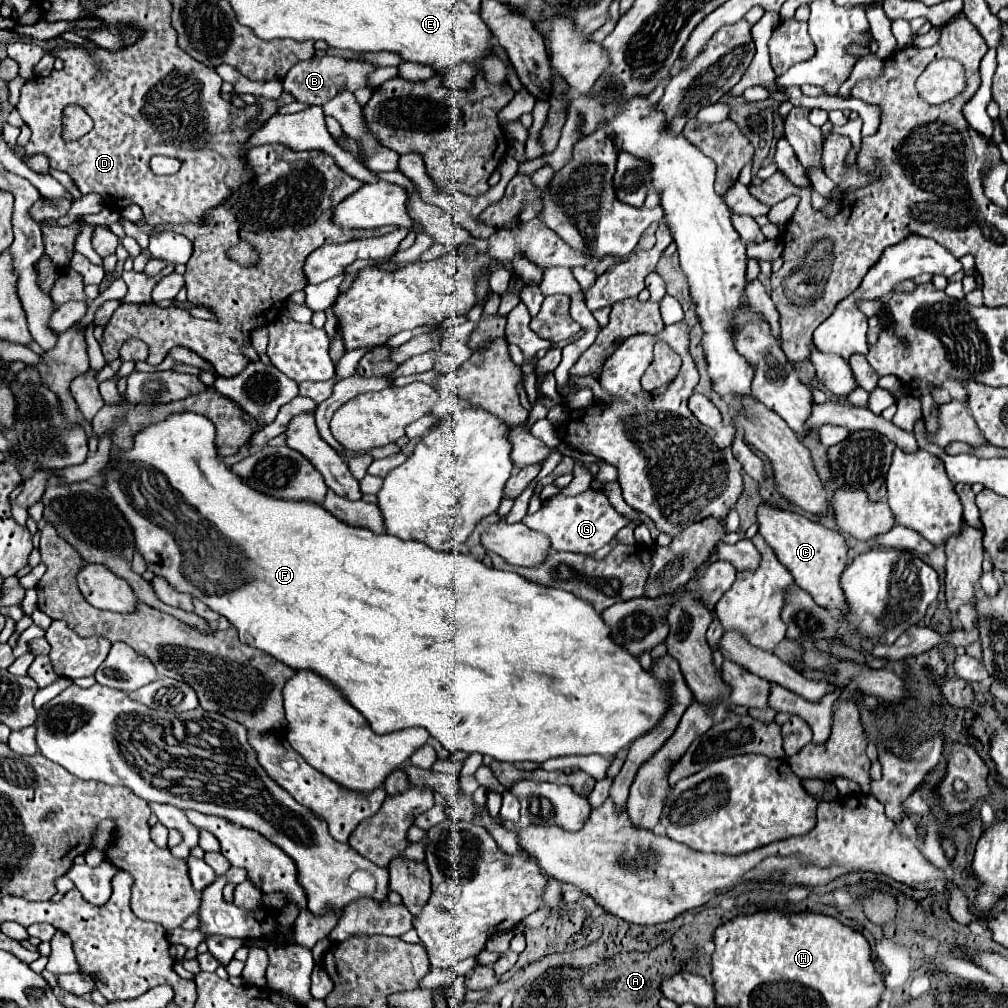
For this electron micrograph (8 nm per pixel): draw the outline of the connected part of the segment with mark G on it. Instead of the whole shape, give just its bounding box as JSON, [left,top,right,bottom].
[522,489,632,555]

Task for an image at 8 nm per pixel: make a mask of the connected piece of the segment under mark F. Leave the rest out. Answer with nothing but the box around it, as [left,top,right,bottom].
[100,411,666,763]

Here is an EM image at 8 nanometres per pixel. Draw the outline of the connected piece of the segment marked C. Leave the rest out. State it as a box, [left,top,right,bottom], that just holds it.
[756,501,848,611]

